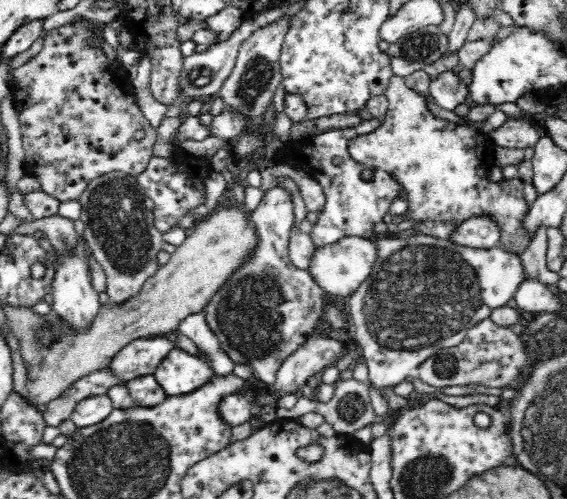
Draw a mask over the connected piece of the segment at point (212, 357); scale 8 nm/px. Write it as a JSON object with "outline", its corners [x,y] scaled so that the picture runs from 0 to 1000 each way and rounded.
{"outline":[[[356,623],[317,643],[310,669],[337,679],[356,701],[351,711],[353,719],[362,719],[367,729],[372,729],[381,747],[392,747],[395,754],[411,747],[409,739],[414,731],[402,721],[402,715],[397,715],[395,707],[390,707],[381,685],[381,673],[367,657]]]}

